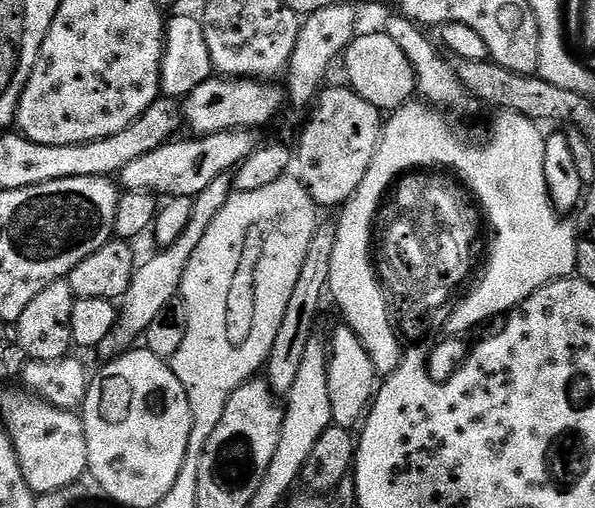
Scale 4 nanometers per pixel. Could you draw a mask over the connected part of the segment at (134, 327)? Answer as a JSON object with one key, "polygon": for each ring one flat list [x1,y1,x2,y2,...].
{"polygon":[[229,175,216,178,216,182,211,182,205,190,200,190,198,196,193,197,191,206,191,217,184,232,171,244,159,247,155,256,150,256,146,261,139,263,132,274,132,282,128,290,122,295,120,301,120,311,118,313,118,325,100,342,97,348,97,355,102,355,103,361,112,360,116,356,122,355,135,343,137,338,145,337,148,326,152,326,152,321,156,319,156,314,160,310,167,308,169,304,175,303,176,297,181,293,184,282,184,270,188,270,188,262,192,258,192,250,200,246,200,241,204,239,204,234,208,226,212,226,212,218,224,210,224,202,228,202,230,193,234,191,234,182]]}

